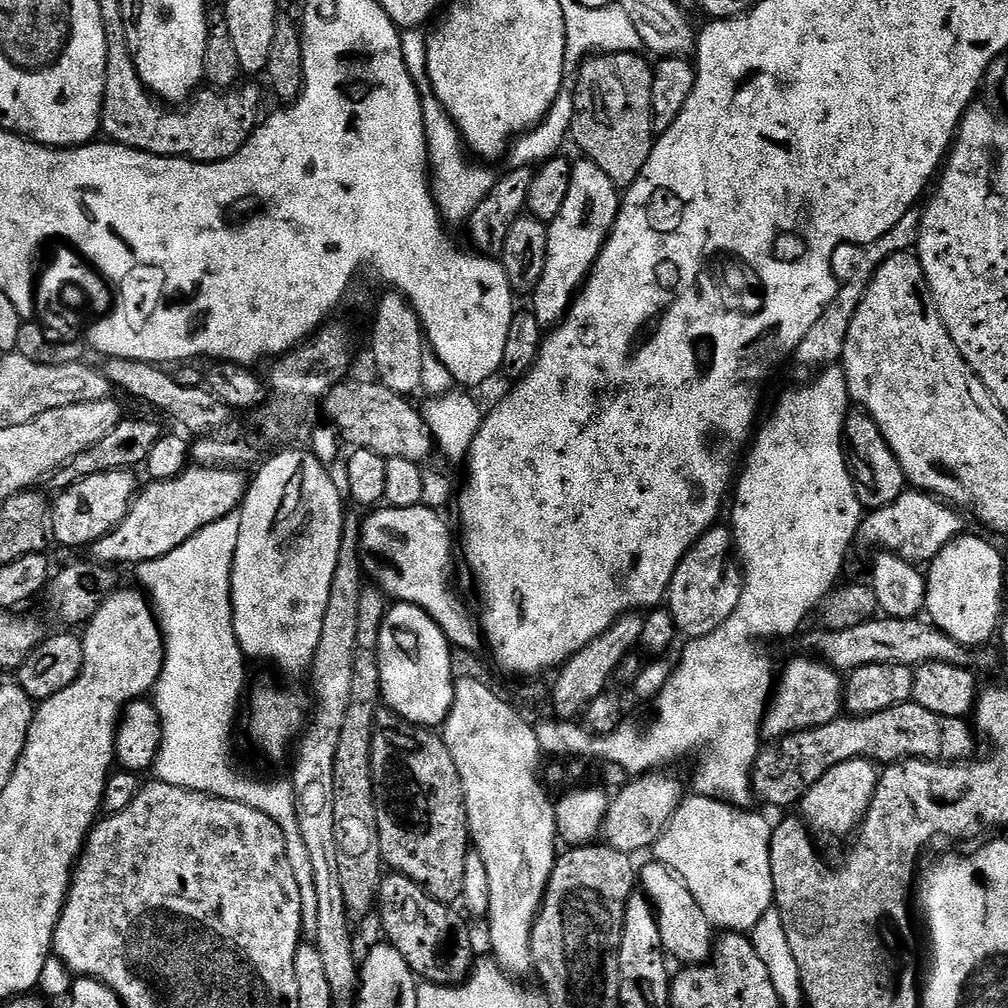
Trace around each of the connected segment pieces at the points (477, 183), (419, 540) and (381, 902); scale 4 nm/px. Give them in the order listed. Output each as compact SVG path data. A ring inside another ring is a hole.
M408 30L401 35L400 41L402 42L402 58L406 58L406 70L410 70L410 78L414 78L414 86L422 102L428 166L432 179L431 194L436 199L436 207L439 208L441 216L449 225L463 225L474 214L474 210L478 210L478 202L482 202L482 198L486 198L486 194L494 190L498 179L497 173L492 173L488 169L491 167L473 159L458 126L436 96L428 73L428 41L425 33L420 30Z
M424 503L405 508L377 507L362 520L360 562L367 579L378 585L385 596L426 610L453 649L472 652L482 644L482 624L477 613L475 616L456 593L452 581L452 532L440 516L437 509Z
M392 872L385 875L380 881L378 893L378 916L380 912L380 924L384 927L387 943L406 958L410 970L417 977L423 978L430 984L451 984L453 986L468 979L474 967L474 955L472 956L472 936L464 925L462 917L456 913L455 907L438 902L430 894L426 894L419 884L415 884L410 878L406 878L401 872Z

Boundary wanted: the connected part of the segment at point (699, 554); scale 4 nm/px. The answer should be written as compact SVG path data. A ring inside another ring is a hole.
M720 527L709 528L708 533L682 558L678 570L674 570L666 608L672 613L681 637L695 638L718 630L718 626L722 626L722 622L734 614L734 606L738 606L742 598L744 569L736 551L736 541L731 527Z

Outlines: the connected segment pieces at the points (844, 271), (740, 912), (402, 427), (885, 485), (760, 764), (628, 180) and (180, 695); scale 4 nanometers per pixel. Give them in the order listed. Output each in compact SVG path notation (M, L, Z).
M913 210L900 219L894 230L886 230L882 238L869 244L840 244L838 250L834 250L832 272L840 283L836 289L836 297L834 302L830 302L830 306L826 306L826 310L822 310L822 318L814 322L810 334L806 334L806 338L802 338L802 342L796 347L794 360L812 368L811 370L820 370L825 366L835 365L843 357L846 334L850 334L850 322L870 286L872 276L882 266L882 262L886 262L894 254L915 249L920 238L920 217L921 213Z
M697 794L691 795L683 799L681 805L673 814L669 824L667 824L663 834L657 839L652 847L652 854L655 861L663 863L670 867L683 883L689 888L692 896L696 898L698 906L702 909L704 915L709 920L710 924L717 929L723 931L734 931L749 933L760 922L760 918L773 907L775 901L775 892L773 890L773 874L770 869L770 842L772 841L773 825L769 823L762 815L754 813L754 810L741 809L734 807L732 804L718 800L717 798L708 798Z
M352 379L335 384L322 399L327 423L336 429L341 441L352 448L374 450L387 461L406 458L406 462L423 465L430 459L434 441L421 409L415 408L409 397L400 396L375 379Z
M849 411L848 417L844 420L844 439L850 449L848 466L852 473L852 483L856 485L856 493L860 499L861 509L871 510L882 506L890 506L890 502L894 502L905 492L906 481L904 479L904 471L894 454L894 450L890 450L886 438L882 438L882 430L878 428L878 422L874 422L874 418L870 418L870 414L866 411Z
M914 702L890 706L890 710L869 716L844 714L826 726L807 728L765 743L752 766L752 791L776 808L793 807L799 805L826 770L834 770L842 762L870 760L884 766L907 759L964 762L977 755L975 735L967 719L946 718Z
M605 52L593 54L579 65L576 76L576 92L572 96L571 143L581 148L583 155L616 184L617 189L627 189L642 174L642 166L652 153L654 133L652 131L652 70L653 65L643 60L643 55L635 52Z
M234 511L226 518L218 518L218 522L198 530L198 534L182 542L178 550L170 550L170 554L135 569L140 579L139 587L146 593L160 621L160 630L164 633L164 665L154 689L154 703L162 722L162 746L153 764L152 774L155 779L170 786L182 786L183 789L206 793L221 800L242 802L278 822L286 838L287 858L294 868L302 897L301 937L307 943L315 943L318 938L318 894L315 893L310 854L307 853L296 816L295 788L286 778L268 782L250 778L235 768L232 758L232 731L236 728L236 711L240 708L240 695L244 692L246 665L244 651L240 648L232 625L232 567L234 554L238 550L240 527L239 511Z

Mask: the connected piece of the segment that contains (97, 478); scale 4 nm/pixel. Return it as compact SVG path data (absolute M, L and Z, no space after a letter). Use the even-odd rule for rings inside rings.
M114 470L106 474L90 474L74 486L63 489L60 496L51 505L52 530L51 539L68 548L84 548L102 539L107 532L112 532L126 518L132 501L138 491L137 473L132 470Z

